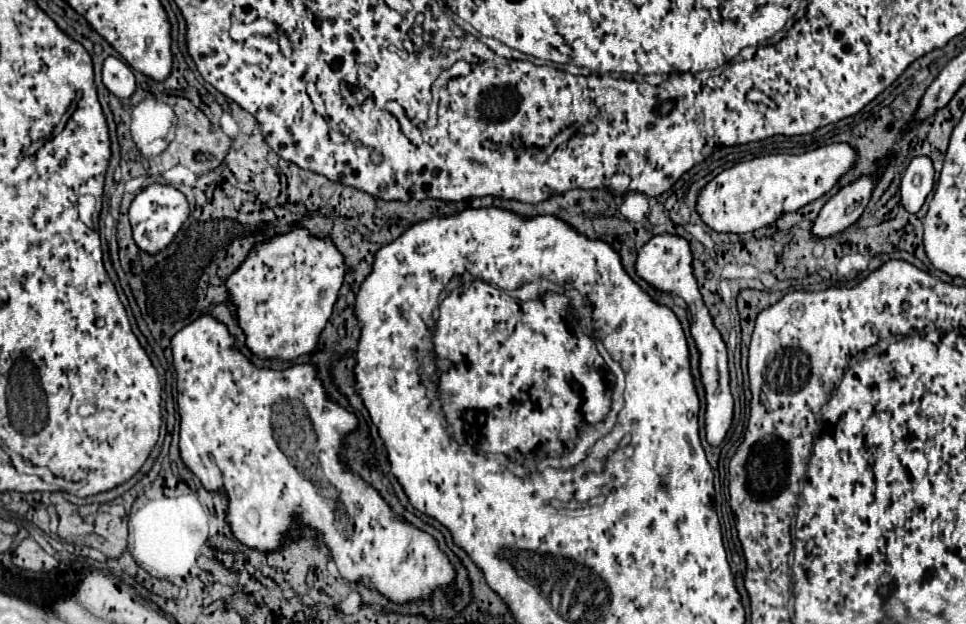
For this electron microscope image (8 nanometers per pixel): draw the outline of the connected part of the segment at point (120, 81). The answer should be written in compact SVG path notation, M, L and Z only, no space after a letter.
M107 57L103 65L103 85L121 99L127 99L135 93L135 77L131 67L117 59L117 57Z

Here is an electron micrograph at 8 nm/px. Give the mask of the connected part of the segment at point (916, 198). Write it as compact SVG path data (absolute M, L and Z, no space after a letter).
M925 155L913 157L901 181L901 205L909 213L917 213L923 207L927 195L933 191L933 187L935 187L933 161Z

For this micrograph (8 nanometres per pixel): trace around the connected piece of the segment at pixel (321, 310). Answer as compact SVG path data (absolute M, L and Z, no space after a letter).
M293 227L293 231L285 235L273 235L273 239L257 243L241 267L237 267L237 271L225 279L229 299L233 299L233 305L237 307L237 323L245 333L247 349L261 359L281 361L293 361L305 353L311 353L319 343L327 319L331 317L343 277L345 261L341 251L333 247L333 239L317 239L315 235L309 235L305 227Z

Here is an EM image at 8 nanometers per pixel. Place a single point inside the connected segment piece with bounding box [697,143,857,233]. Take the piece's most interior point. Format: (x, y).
(750, 195)

